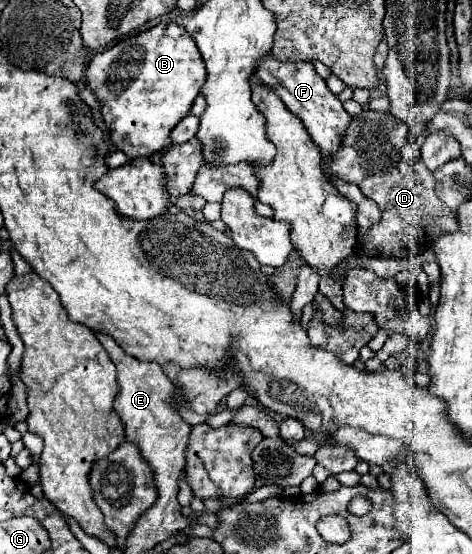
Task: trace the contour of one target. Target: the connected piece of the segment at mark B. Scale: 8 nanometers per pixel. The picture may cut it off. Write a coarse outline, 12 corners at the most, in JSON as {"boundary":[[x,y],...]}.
{"boundary":[[160,23],[96,53],[84,83],[128,157],[170,147],[206,81]]}

